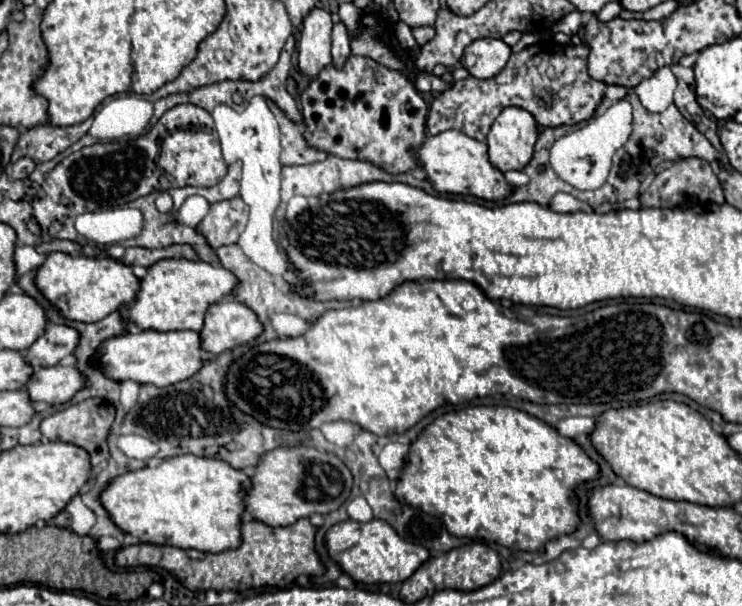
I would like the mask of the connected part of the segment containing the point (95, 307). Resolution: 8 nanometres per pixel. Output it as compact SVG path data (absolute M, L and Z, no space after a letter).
M52 252L46 256L34 278L42 296L56 306L60 316L74 322L98 322L118 310L124 302L132 302L140 284L132 274L132 268L112 258L86 258L70 256L64 252Z

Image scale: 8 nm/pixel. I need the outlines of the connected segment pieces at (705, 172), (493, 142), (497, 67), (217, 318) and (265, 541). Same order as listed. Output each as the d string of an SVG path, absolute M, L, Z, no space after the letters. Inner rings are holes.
M682 158L678 162L674 162L672 166L664 168L662 172L658 172L652 180L652 184L648 186L648 190L644 194L640 194L640 202L642 206L652 206L652 208L675 208L676 199L683 196L694 196L704 200L704 202L714 202L714 204L724 204L724 194L722 194L722 186L716 178L716 174L712 172L710 164L700 160L700 158Z
M516 106L504 108L500 116L492 122L486 136L492 166L502 172L522 170L532 158L536 138L538 128L530 112Z
M480 38L472 42L466 52L472 52L476 56L476 64L470 70L476 78L494 78L508 62L512 50L504 40L496 38Z
M220 300L208 306L208 314L204 314L200 348L210 354L220 354L232 346L254 340L260 332L262 324L248 306L234 300Z
M308 518L296 520L292 526L270 528L258 520L242 522L240 526L242 542L236 550L224 550L220 554L198 552L198 550L180 550L172 546L158 548L156 544L136 544L126 546L116 552L118 566L162 566L164 570L172 572L176 580L180 580L188 590L244 590L244 588L286 588L290 586L300 574L306 576L322 576L324 566L314 552L314 534L316 528L308 522ZM164 554L164 556L162 556ZM196 562L196 568L194 568Z

